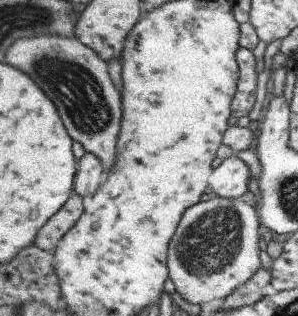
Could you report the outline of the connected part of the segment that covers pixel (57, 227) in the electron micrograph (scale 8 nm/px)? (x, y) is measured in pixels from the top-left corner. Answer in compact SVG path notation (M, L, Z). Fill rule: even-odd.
M78 194L68 196L68 205L64 205L64 209L60 209L60 213L56 213L56 217L52 217L52 221L44 225L44 229L40 229L36 246L45 252L54 253L57 241L79 219L82 208L82 198Z

